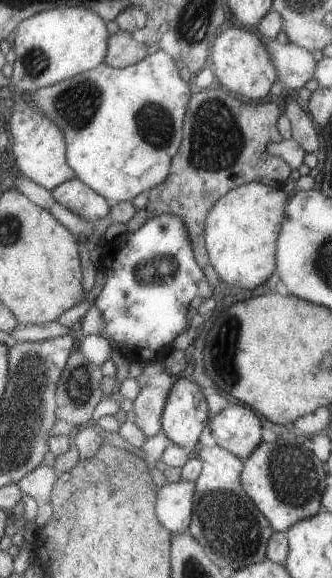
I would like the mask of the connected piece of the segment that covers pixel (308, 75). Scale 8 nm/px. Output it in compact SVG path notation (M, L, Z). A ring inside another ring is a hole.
M269 40L265 47L275 68L276 79L288 94L294 95L296 89L313 78L316 61L311 52L295 44L281 44L276 40Z

